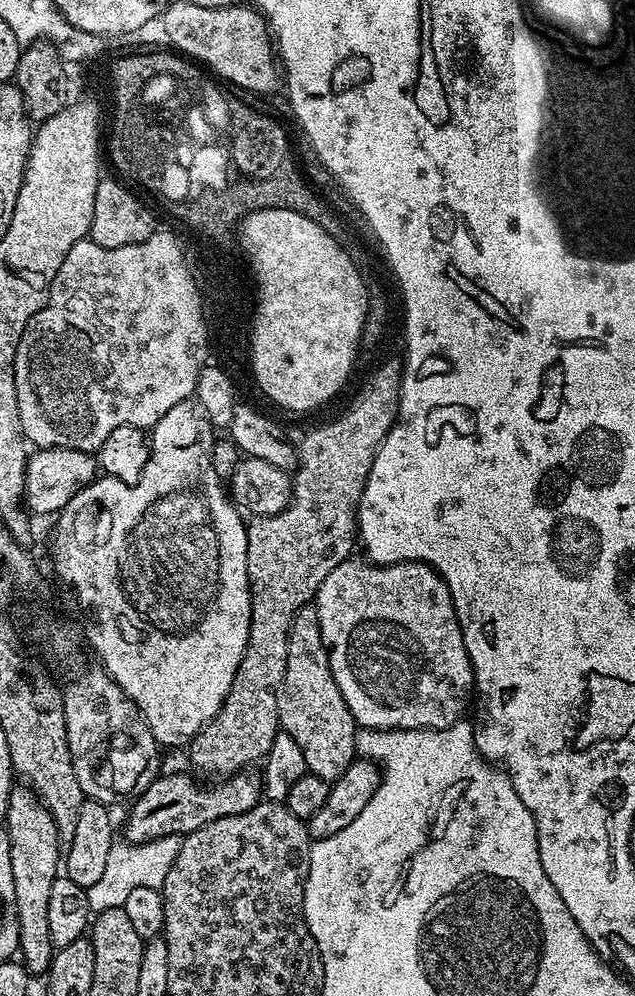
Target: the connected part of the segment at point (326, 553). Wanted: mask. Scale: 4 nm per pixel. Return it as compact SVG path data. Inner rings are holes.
M399 363L384 364L374 369L365 378L360 397L353 402L349 412L306 433L304 441L298 444L298 463L292 476L292 500L288 508L282 510L282 514L258 516L247 521L246 570L248 587L252 589L252 613L246 650L218 714L190 741L193 766L209 772L212 775L209 777L227 778L241 768L253 767L268 755L276 733L281 731L278 689L286 674L286 642L292 620L300 608L309 607L315 601L316 591L322 582L326 582L326 574L353 555L352 540L354 544L358 536L360 499L374 466L376 449L382 446L400 410L401 375Z

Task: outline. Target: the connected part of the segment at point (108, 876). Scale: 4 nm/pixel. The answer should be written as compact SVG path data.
M164 835L150 843L131 845L118 840L113 843L105 871L94 886L86 890L89 909L93 913L105 912L112 908L121 908L129 898L131 891L163 887L169 868L181 849L182 838L176 835Z

